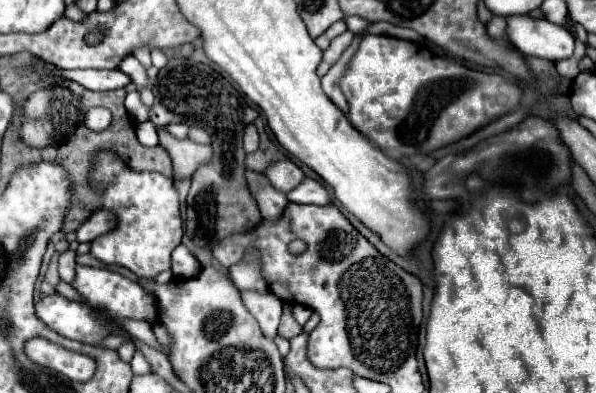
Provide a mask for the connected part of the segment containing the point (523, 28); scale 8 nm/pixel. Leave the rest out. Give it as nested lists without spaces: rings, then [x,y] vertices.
[[[509,16],[507,32],[517,50],[529,56],[539,56],[551,62],[559,62],[571,58],[573,54],[573,36],[545,18],[529,18],[529,16]]]

